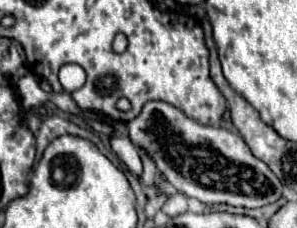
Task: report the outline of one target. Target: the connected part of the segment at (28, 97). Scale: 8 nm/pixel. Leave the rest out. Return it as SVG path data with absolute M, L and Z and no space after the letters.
M27 73L25 77L19 79L17 91L19 91L19 99L21 99L21 105L25 111L49 101L49 95L37 85L37 79L31 73Z

